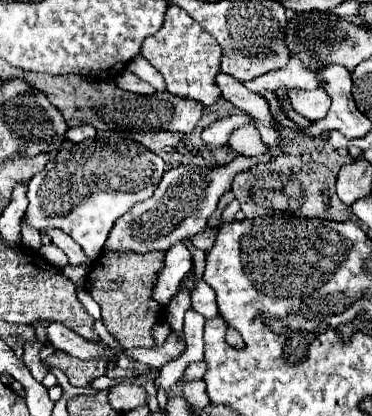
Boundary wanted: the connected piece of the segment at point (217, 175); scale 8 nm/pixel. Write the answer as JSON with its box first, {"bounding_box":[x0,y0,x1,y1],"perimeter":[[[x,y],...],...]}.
{"bounding_box":[104,156,256,254],"perimeter":[[[238,156],[228,164],[214,168],[176,164],[162,176],[158,190],[150,200],[136,204],[128,214],[124,214],[114,222],[110,236],[104,244],[104,250],[138,252],[138,254],[150,250],[166,252],[166,248],[172,248],[174,244],[188,240],[190,236],[196,236],[198,232],[202,232],[202,228],[206,228],[206,220],[216,210],[218,200],[230,190],[234,176],[238,172],[248,170],[254,164],[256,164],[254,158],[244,158],[244,156]]]}

